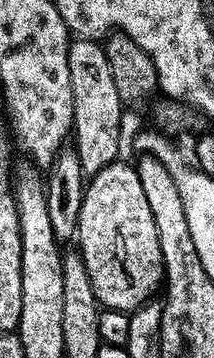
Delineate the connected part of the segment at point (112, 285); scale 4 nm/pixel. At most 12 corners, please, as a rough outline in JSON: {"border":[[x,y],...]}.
{"border":[[136,168],[88,178],[75,241],[106,309],[167,276]]}

